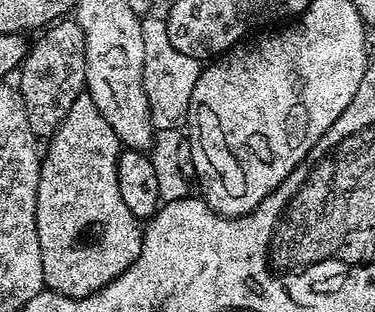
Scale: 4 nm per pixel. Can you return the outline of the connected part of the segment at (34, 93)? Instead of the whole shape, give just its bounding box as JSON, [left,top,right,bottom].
[16,18,87,138]

